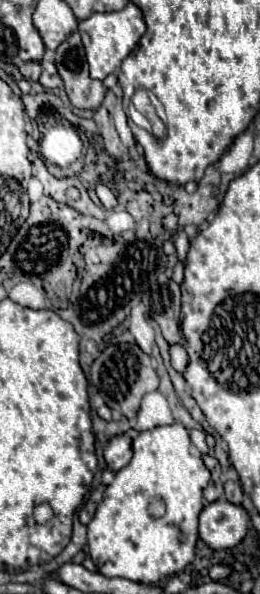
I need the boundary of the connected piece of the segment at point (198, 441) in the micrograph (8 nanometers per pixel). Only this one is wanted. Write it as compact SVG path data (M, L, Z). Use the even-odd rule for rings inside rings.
M191 430L189 434L191 434L191 442L193 442L195 450L197 450L199 454L207 454L209 448L207 448L207 444L205 444L205 434L203 434L203 430Z

